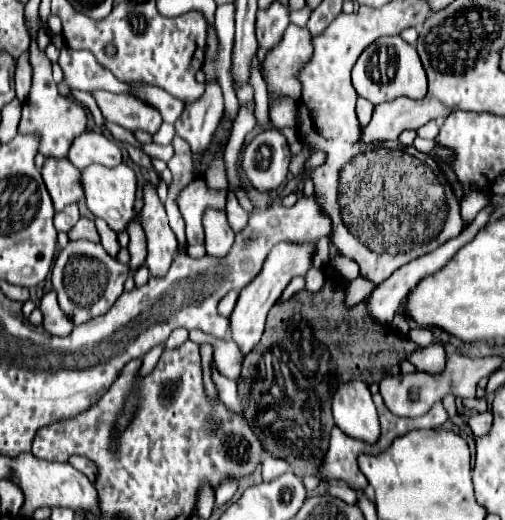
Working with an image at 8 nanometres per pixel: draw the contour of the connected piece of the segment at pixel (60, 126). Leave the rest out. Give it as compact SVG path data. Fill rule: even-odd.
M36 39L30 43L30 65L32 65L32 89L22 107L22 119L18 125L18 133L40 133L40 153L44 157L66 157L72 141L86 131L86 109L74 99L60 95L58 87L52 79L52 63L46 53L38 49Z

